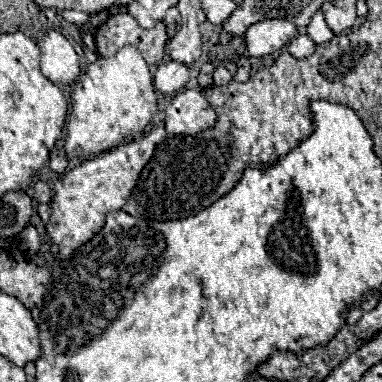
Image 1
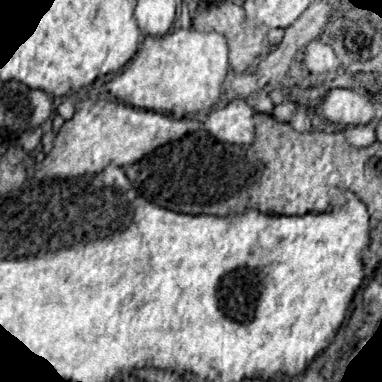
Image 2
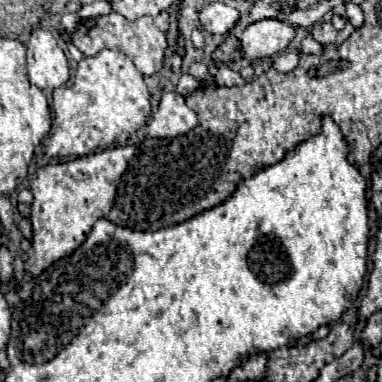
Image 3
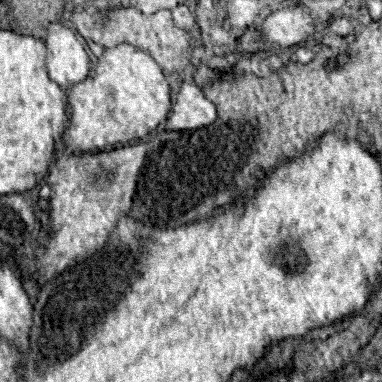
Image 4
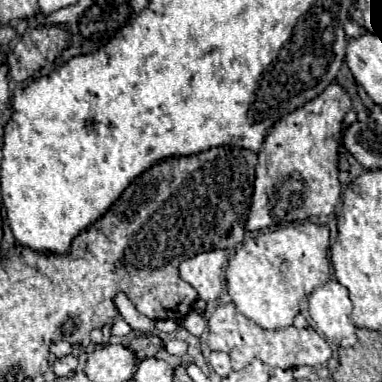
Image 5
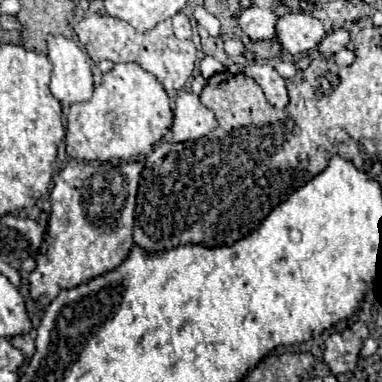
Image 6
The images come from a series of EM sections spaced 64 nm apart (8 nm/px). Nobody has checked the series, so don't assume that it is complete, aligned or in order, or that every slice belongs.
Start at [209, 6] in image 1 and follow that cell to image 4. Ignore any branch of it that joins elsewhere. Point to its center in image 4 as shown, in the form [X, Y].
[242, 12]

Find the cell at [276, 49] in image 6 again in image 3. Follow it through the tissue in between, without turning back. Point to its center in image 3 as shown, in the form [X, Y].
[230, 51]

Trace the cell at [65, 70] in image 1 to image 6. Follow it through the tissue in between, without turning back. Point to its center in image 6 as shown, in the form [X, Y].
[72, 78]

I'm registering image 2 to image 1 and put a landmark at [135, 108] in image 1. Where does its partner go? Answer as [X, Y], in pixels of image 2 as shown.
[192, 91]

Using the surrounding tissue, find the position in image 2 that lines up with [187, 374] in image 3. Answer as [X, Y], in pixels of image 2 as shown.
[106, 346]

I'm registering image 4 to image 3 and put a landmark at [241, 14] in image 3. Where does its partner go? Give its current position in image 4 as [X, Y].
[259, 7]

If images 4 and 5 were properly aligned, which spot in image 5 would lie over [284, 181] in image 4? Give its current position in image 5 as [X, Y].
[104, 209]

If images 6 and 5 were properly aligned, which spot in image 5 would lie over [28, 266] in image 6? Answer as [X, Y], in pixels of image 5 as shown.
[358, 114]

